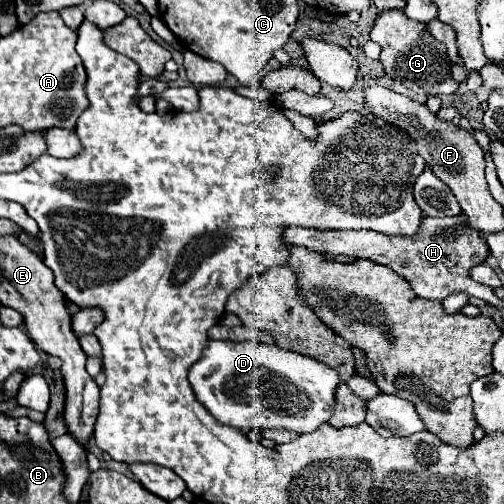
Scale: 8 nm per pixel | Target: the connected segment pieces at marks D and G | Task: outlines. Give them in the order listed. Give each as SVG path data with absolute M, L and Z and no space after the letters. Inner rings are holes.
M209 341L201 359L189 369L189 383L213 417L239 431L289 429L311 433L329 421L335 389L341 381L331 367L295 351L253 341Z
M403 11L381 13L373 23L371 39L383 49L381 63L385 73L411 91L419 95L451 95L459 87L459 83L451 79L451 61L445 53L445 45L437 43L423 23L405 17Z

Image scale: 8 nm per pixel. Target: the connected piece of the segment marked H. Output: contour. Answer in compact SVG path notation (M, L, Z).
M465 215L457 217L425 217L421 231L415 237L387 237L375 231L321 231L305 227L287 227L283 239L291 245L303 245L307 249L327 253L327 255L351 255L359 259L371 259L379 265L389 265L395 273L409 281L417 297L443 301L451 293L467 293L483 299L489 305L497 305L493 289L475 283L469 277L469 269L483 263L489 255L489 247L479 231L471 229Z

